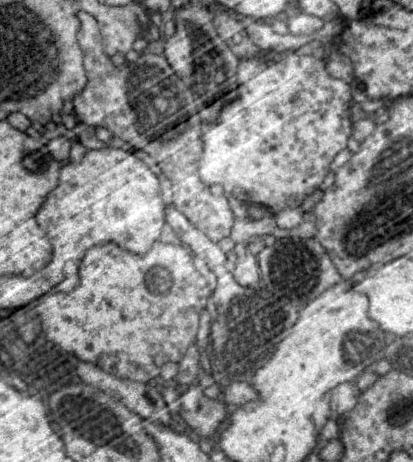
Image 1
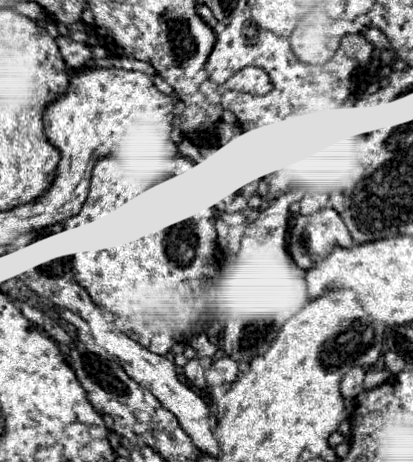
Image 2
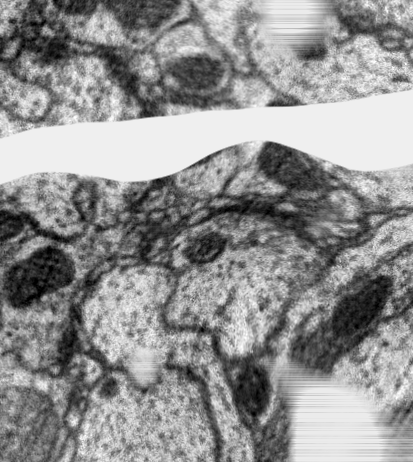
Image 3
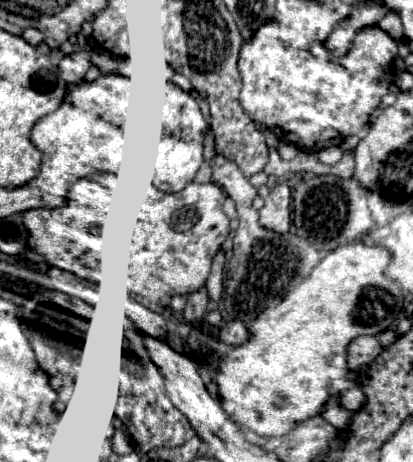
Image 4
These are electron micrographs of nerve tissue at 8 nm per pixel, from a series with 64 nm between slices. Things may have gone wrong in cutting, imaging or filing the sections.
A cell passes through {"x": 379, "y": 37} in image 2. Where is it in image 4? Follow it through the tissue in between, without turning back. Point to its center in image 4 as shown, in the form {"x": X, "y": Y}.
{"x": 392, "y": 23}

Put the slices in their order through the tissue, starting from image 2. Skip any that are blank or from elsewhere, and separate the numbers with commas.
2, 3, 4, 1

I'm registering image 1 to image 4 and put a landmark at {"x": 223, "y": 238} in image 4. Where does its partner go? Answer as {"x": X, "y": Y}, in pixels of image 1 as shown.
{"x": 203, "y": 300}

